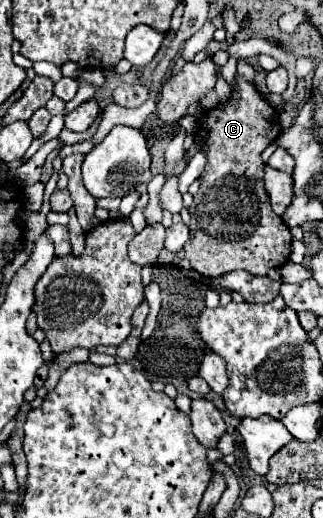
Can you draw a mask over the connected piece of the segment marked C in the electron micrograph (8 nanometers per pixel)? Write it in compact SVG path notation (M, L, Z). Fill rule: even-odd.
M239 73L235 75L235 79L237 79L237 87L235 87L237 95L231 95L227 101L215 105L213 109L205 109L203 123L197 123L197 133L195 133L201 145L201 151L207 155L207 163L205 163L203 173L199 175L201 187L189 207L191 241L183 247L183 255L189 259L191 267L205 277L221 277L237 269L245 269L253 275L267 275L269 269L281 267L289 261L291 241L293 241L283 219L273 213L269 195L263 187L265 163L261 159L261 153L281 133L279 115L269 105L269 101L253 87L253 83L249 83ZM199 125L211 125L211 127L199 133Z

